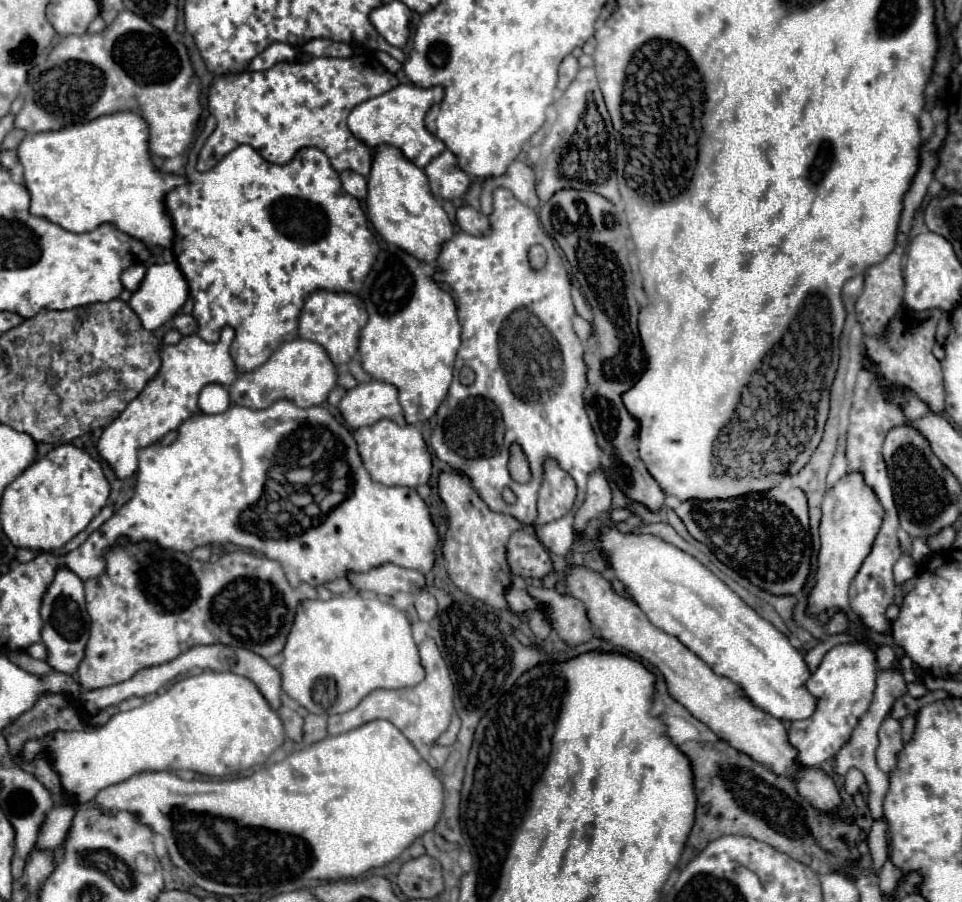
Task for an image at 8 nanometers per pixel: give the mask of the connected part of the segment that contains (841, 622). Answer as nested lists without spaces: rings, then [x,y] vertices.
[[[838,611],[834,613],[828,623],[826,623],[826,635],[836,635],[836,633],[846,633],[850,629],[850,623],[848,623],[848,617],[846,613]]]

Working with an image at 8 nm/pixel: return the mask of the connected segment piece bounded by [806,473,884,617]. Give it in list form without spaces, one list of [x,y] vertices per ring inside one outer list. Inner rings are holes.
[[[848,473],[838,481],[822,501],[822,519],[820,519],[820,551],[818,551],[818,569],[814,575],[814,587],[808,595],[806,615],[816,617],[830,607],[848,609],[848,587],[858,567],[870,553],[874,537],[882,523],[882,505],[876,499],[874,491],[862,481],[858,473]]]

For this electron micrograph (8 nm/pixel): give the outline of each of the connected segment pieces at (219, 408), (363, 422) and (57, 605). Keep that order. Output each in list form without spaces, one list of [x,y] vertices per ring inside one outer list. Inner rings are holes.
[[[218,383],[206,385],[200,391],[198,407],[202,409],[202,413],[224,413],[230,407],[230,399],[228,399],[226,387],[218,385]]]
[[[374,379],[346,391],[338,403],[338,409],[350,429],[374,425],[384,417],[398,425],[406,425],[396,387]]]
[[[58,569],[52,585],[48,587],[44,599],[42,599],[42,641],[48,649],[48,665],[66,675],[74,675],[78,671],[78,665],[82,663],[86,655],[86,643],[90,635],[90,617],[86,611],[86,601],[84,601],[84,585],[78,575],[74,575],[68,569]]]

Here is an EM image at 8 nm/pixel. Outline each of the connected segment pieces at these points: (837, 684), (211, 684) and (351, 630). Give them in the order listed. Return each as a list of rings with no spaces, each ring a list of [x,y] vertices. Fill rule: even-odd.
[[[844,643],[844,645],[832,647],[824,655],[818,669],[806,681],[806,689],[810,691],[812,697],[816,697],[816,711],[808,719],[792,721],[790,729],[788,729],[788,743],[798,751],[796,763],[800,767],[818,767],[820,763],[824,763],[826,759],[832,759],[838,753],[838,749],[848,741],[852,729],[858,725],[860,717],[866,713],[866,709],[872,701],[874,687],[876,687],[876,655],[864,643],[856,643],[856,645]]]
[[[204,671],[180,679],[136,709],[116,713],[96,731],[60,731],[50,739],[30,741],[22,755],[34,759],[40,751],[48,751],[64,793],[72,801],[88,803],[104,787],[144,771],[190,769],[208,777],[238,773],[262,765],[282,743],[282,721],[250,679],[236,673]]]
[[[352,595],[352,597],[332,597],[328,601],[322,601],[322,599],[306,599],[298,605],[298,611],[296,611],[296,619],[294,619],[294,625],[288,633],[288,639],[286,639],[286,645],[284,645],[284,651],[282,651],[282,665],[278,667],[280,675],[282,675],[282,691],[288,693],[292,699],[296,699],[302,707],[306,707],[310,713],[314,715],[336,715],[336,713],[346,713],[350,709],[354,709],[368,693],[372,693],[374,689],[404,689],[404,687],[414,687],[422,681],[422,665],[420,665],[420,659],[418,659],[418,649],[416,649],[416,643],[412,641],[412,631],[410,631],[410,621],[406,619],[406,615],[402,611],[398,611],[394,605],[388,605],[388,603],[382,603],[380,599],[376,597],[360,597],[360,595]]]

